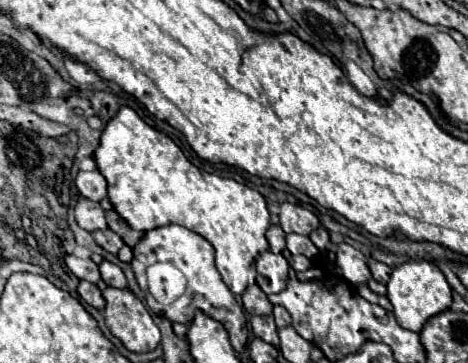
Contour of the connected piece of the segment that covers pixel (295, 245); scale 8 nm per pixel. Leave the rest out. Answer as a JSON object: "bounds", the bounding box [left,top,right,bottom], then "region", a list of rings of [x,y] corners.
{"bounds":[287,234,319,258],"region":[[[287,234],[287,250],[291,254],[303,254],[307,258],[319,256],[319,248],[311,244],[309,236],[301,236],[301,234]]]}

